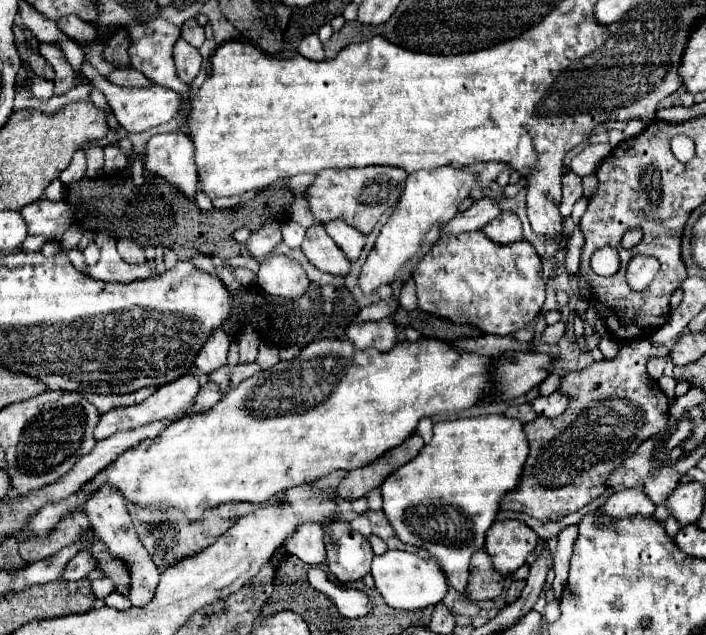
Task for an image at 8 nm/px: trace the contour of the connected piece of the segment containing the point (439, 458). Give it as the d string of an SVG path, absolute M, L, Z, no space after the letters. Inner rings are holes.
M484 415L472 419L438 421L434 425L434 437L424 449L402 469L396 469L380 485L382 491L382 511L386 513L392 529L402 543L422 545L430 555L434 555L446 573L450 585L464 593L468 581L468 565L474 551L484 547L484 537L496 519L500 499L506 491L518 485L522 465L528 457L528 441L518 419L504 415Z

